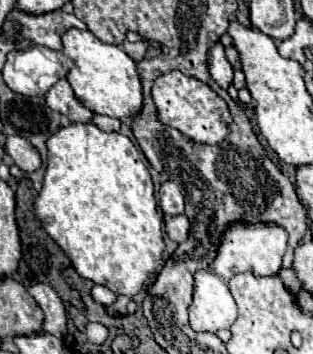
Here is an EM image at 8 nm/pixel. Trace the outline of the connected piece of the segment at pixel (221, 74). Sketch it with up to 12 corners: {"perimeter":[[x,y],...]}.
{"perimeter":[[222,44],[210,48],[208,68],[222,90],[232,84],[234,70]]}

